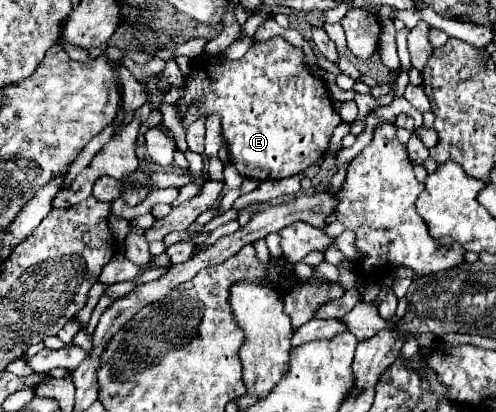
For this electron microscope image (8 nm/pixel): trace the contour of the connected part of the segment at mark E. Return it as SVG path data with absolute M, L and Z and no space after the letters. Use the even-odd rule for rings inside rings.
M283 37L255 43L241 59L227 63L221 63L217 57L213 61L213 57L201 55L185 79L185 95L175 107L183 117L183 127L189 127L201 115L219 113L223 121L223 135L231 151L231 163L243 177L257 181L287 179L319 161L329 147L333 129L341 123L341 117L335 113L333 101L327 95L325 83L313 77L309 67L303 63L303 51L289 45Z

